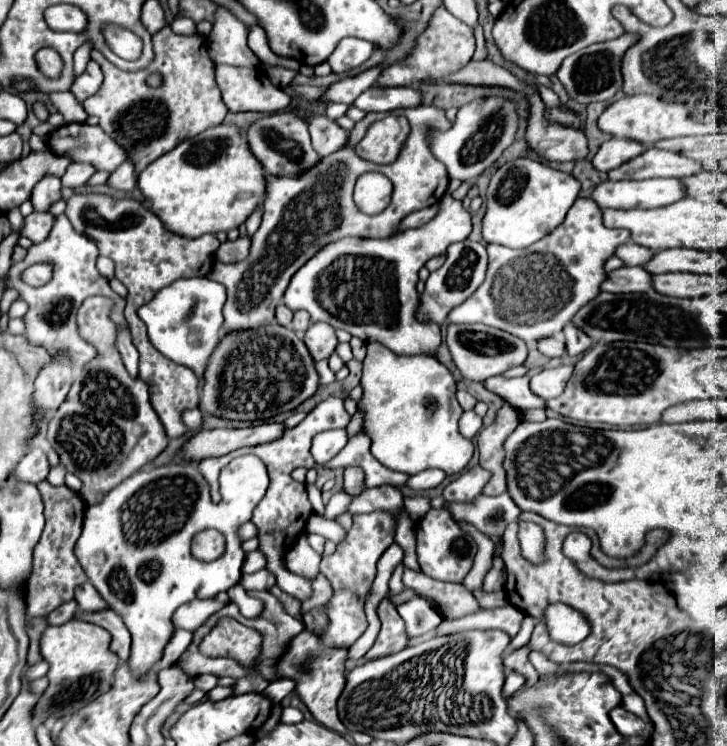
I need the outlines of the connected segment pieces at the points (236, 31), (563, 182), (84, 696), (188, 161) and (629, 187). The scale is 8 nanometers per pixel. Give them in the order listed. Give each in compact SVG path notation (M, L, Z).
M218 5L214 11L212 31L208 35L208 55L220 65L232 67L258 67L258 57L248 47L250 27L236 19L232 11Z
M528 157L512 159L496 169L486 189L486 215L482 219L482 237L486 243L524 249L562 223L578 193L580 181L574 175L552 169Z
M70 619L64 625L48 627L40 637L40 655L50 669L46 673L48 687L38 697L38 703L32 711L36 725L68 719L74 711L80 711L86 703L98 699L98 695L112 687L114 671L120 663L120 659L110 651L110 635L102 627L80 619Z
M218 125L182 141L174 151L150 163L138 175L138 189L170 231L192 239L204 233L230 231L244 223L264 199L264 169L234 125Z
M680 179L646 181L602 181L592 199L604 209L654 209L686 197Z

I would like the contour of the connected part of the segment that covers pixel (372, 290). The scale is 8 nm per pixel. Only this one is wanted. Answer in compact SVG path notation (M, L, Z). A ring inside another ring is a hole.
M446 193L436 217L422 227L402 231L388 239L350 237L326 245L294 275L286 289L284 305L292 311L304 309L312 321L324 321L334 329L344 329L366 343L382 343L400 355L438 351L442 343L440 327L418 319L418 271L430 257L444 255L450 243L464 241L470 231L470 213L462 207L462 201Z

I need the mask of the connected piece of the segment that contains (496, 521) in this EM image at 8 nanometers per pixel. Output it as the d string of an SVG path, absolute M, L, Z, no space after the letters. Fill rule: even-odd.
M480 495L476 501L472 501L470 505L460 505L460 503L448 503L446 509L452 513L452 517L456 521L468 521L472 523L476 529L480 529L482 533L486 533L494 543L498 543L498 539L502 539L504 527L518 519L520 509L516 507L516 503L506 495L502 497L486 497Z

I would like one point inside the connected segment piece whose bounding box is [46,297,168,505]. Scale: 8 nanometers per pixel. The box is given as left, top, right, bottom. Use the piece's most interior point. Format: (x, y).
(106, 429)

